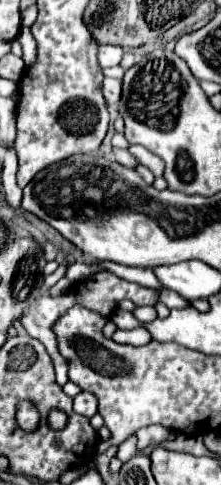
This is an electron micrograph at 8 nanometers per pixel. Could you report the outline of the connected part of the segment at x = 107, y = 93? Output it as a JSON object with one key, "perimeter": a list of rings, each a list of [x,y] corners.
{"perimeter":[[[105,78],[103,80],[103,96],[107,100],[107,104],[111,108],[119,106],[119,98],[121,98],[121,80],[115,78]]]}

